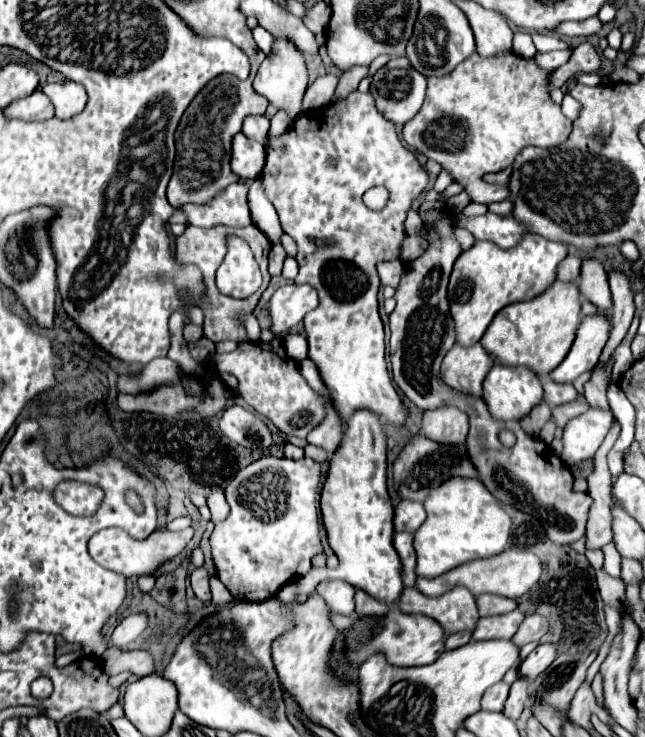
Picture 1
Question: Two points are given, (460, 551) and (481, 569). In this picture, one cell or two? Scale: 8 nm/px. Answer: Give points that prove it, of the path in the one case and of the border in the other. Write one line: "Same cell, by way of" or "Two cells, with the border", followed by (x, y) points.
Two cells, with the border (417, 577), (437, 578), (466, 562), (491, 558), (501, 554), (508, 548)

